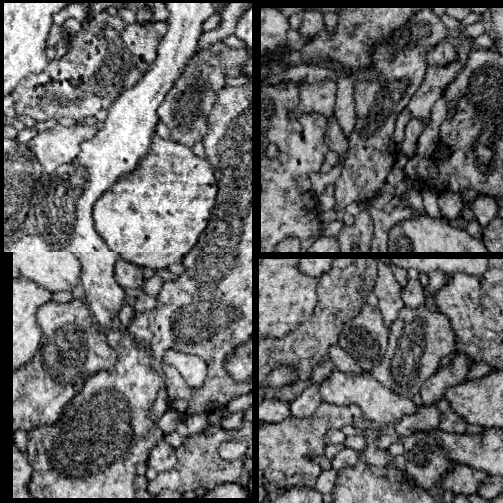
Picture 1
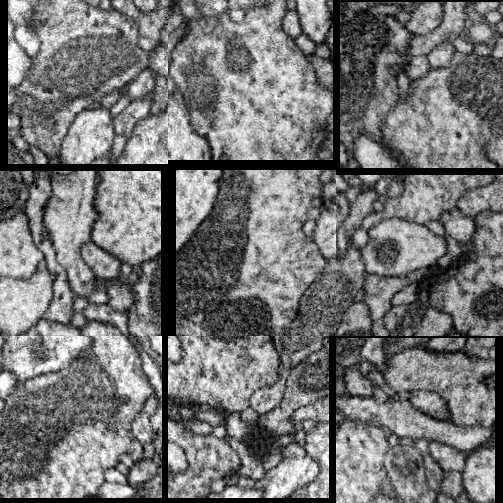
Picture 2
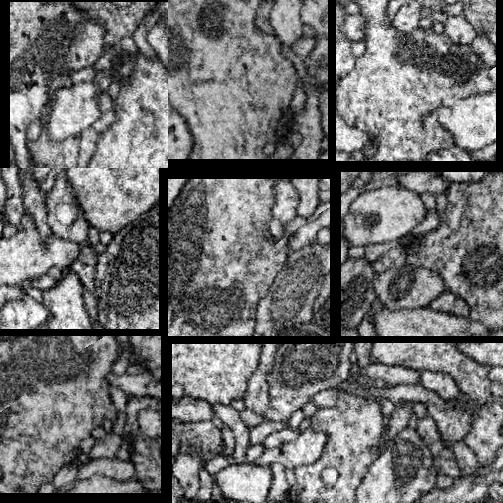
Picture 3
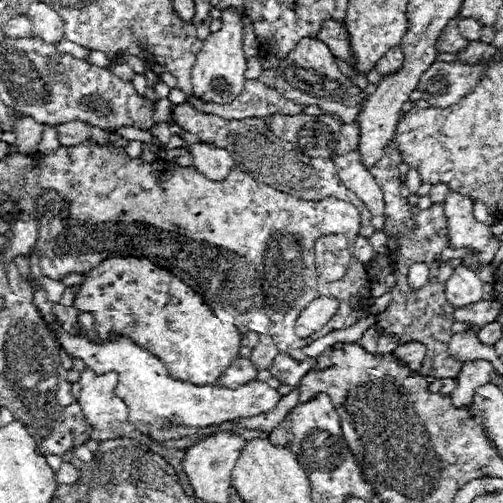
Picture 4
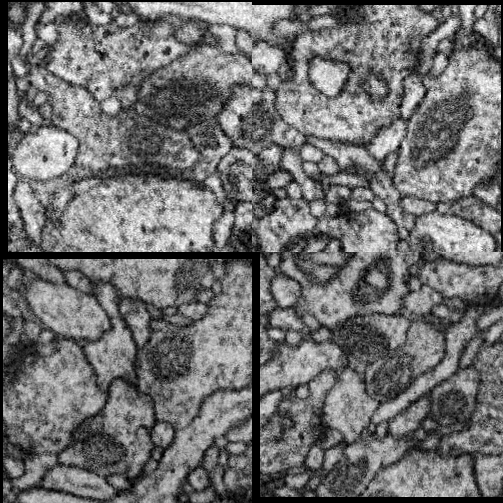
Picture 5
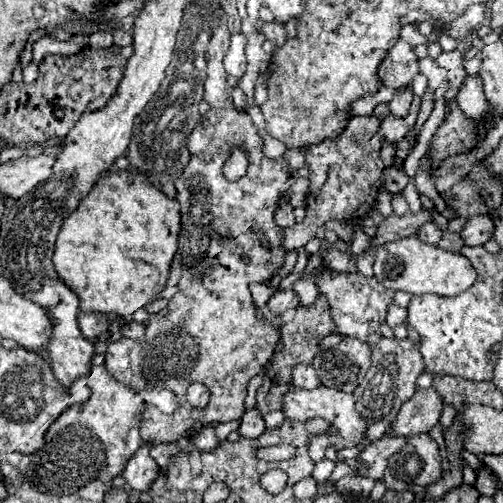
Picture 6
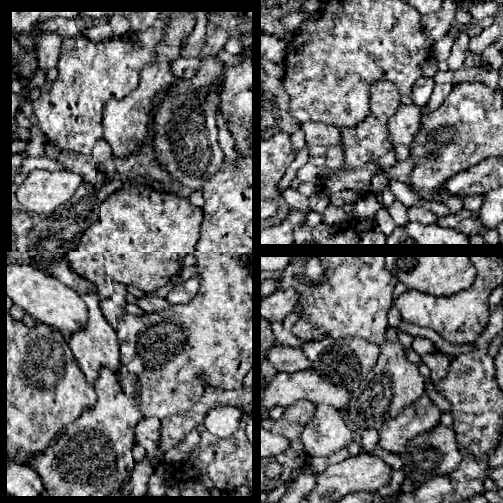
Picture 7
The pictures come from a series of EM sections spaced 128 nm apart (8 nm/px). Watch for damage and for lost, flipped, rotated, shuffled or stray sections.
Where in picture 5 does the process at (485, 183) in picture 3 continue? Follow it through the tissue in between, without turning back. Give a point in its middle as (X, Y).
(479, 285)

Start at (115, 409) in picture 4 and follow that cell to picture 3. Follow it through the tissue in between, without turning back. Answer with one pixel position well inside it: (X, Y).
(74, 108)

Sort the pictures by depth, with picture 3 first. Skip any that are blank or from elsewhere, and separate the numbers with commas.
3, 2, 4, 1, 6, 7, 5

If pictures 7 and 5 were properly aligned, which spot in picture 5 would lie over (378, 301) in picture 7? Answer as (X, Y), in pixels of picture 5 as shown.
(400, 273)

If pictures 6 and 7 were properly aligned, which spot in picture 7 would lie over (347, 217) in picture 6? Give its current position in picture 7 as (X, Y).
(357, 193)

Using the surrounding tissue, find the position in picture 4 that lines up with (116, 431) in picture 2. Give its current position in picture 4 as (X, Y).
(400, 388)

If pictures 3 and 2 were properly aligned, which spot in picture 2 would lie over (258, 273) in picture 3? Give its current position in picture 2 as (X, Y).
(286, 295)

